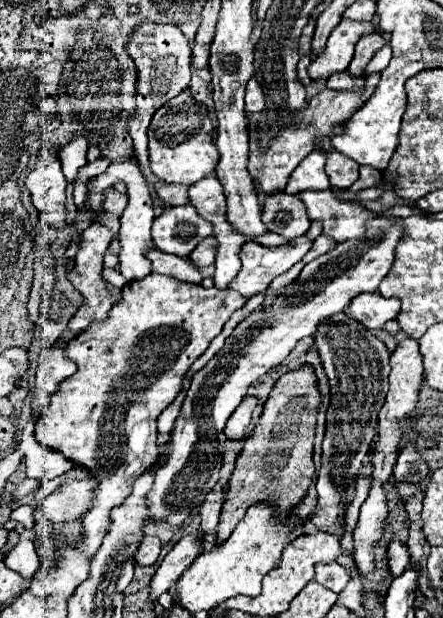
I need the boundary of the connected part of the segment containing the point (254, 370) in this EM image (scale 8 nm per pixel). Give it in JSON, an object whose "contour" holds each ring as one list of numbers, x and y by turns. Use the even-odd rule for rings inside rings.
{"contour":[[385,217,371,219,367,223,363,239,349,239,345,243,339,243,333,251,307,263,303,267,301,275,297,277,297,281,287,285,281,291,281,295,273,301,271,307,257,311,257,315,247,315,233,329,231,337,227,337,227,341,225,341,223,349,219,349,217,355,193,377,187,397,183,399,179,419,175,421,175,427,171,431,171,437,165,445,161,445,159,459,165,459,165,467,157,469,153,487,149,491,149,499,147,499,149,519,147,521,163,521,163,523,169,523,171,527,181,527,189,517,199,513,201,503,213,491,213,487,219,479,219,469,221,469,223,451,225,451,223,445,227,441,227,437,223,433,225,423,231,417,231,413,237,409,241,399,247,395,247,389,255,381,259,381,269,369,281,365,283,359,293,351,297,341,309,337,321,319,325,319,337,311,343,311,351,303,351,299,357,297,359,293,377,291,381,279,389,273,389,269,395,261,395,247,401,241,401,235,403,235,403,231,401,231,401,223,397,219,393,219,393,217,391,219,385,219]]}

